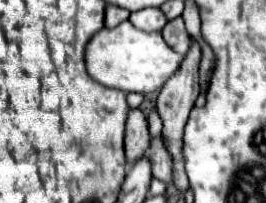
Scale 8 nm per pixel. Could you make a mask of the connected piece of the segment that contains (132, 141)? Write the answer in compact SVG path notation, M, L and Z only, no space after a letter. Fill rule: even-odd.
M129 109L125 121L125 155L127 163L135 163L141 155L145 155L149 147L151 135L147 129L147 117L141 109Z

